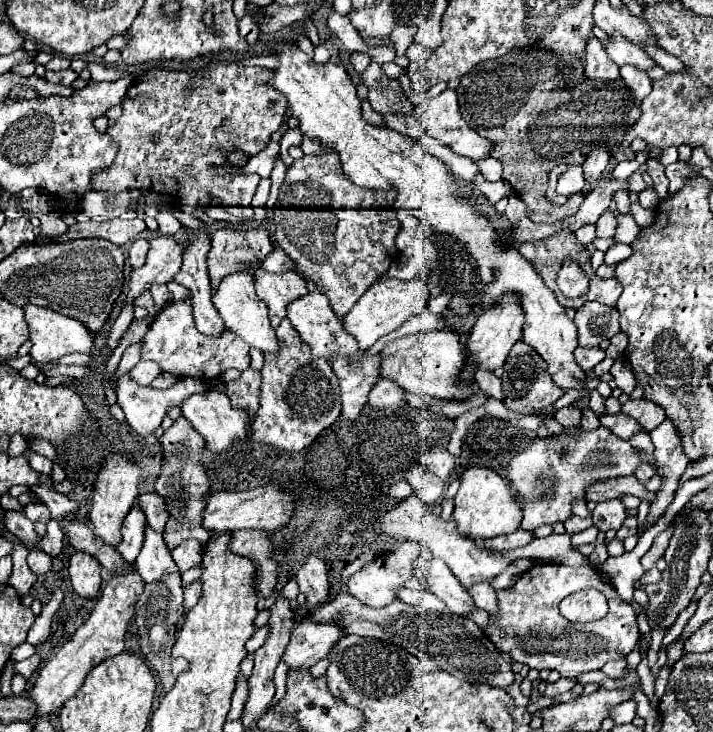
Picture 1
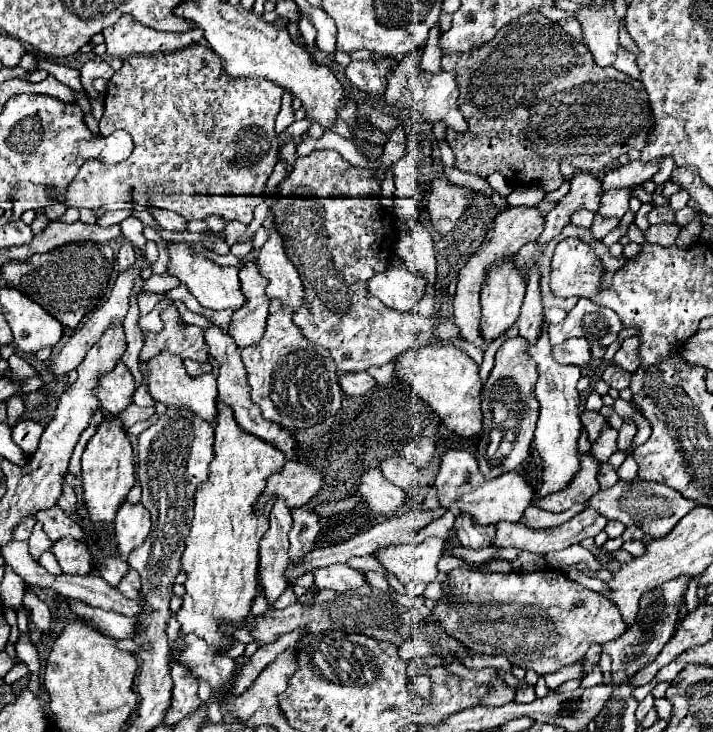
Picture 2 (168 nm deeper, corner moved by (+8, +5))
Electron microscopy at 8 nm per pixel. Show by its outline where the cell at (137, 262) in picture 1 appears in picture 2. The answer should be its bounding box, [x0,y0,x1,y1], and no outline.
[118,241,136,271]

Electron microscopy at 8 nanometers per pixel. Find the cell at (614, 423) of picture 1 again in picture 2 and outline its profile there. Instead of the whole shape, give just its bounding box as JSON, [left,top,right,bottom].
[580,411,606,443]

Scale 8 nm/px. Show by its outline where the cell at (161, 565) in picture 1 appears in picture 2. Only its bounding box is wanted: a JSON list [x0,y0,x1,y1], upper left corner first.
[114,503,150,557]

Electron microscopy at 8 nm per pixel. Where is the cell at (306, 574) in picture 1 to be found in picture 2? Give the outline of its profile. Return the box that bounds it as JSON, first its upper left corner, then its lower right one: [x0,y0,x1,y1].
[290,505,320,563]

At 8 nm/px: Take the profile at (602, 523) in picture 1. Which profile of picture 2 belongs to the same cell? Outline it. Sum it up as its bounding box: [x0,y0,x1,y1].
[492,509,608,555]

